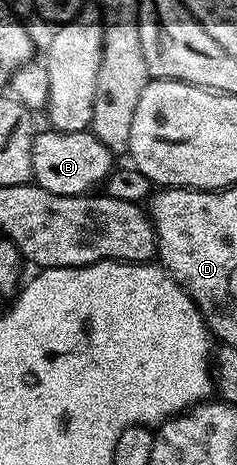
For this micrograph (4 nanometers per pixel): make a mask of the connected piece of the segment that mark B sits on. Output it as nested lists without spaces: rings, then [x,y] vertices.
[[[51,128],[37,133],[32,139],[30,148],[30,164],[32,165],[32,182],[41,186],[46,192],[74,196],[95,191],[107,179],[114,169],[114,155],[108,151],[106,144],[98,140],[92,134],[91,129],[79,130],[78,132],[62,132]]]

